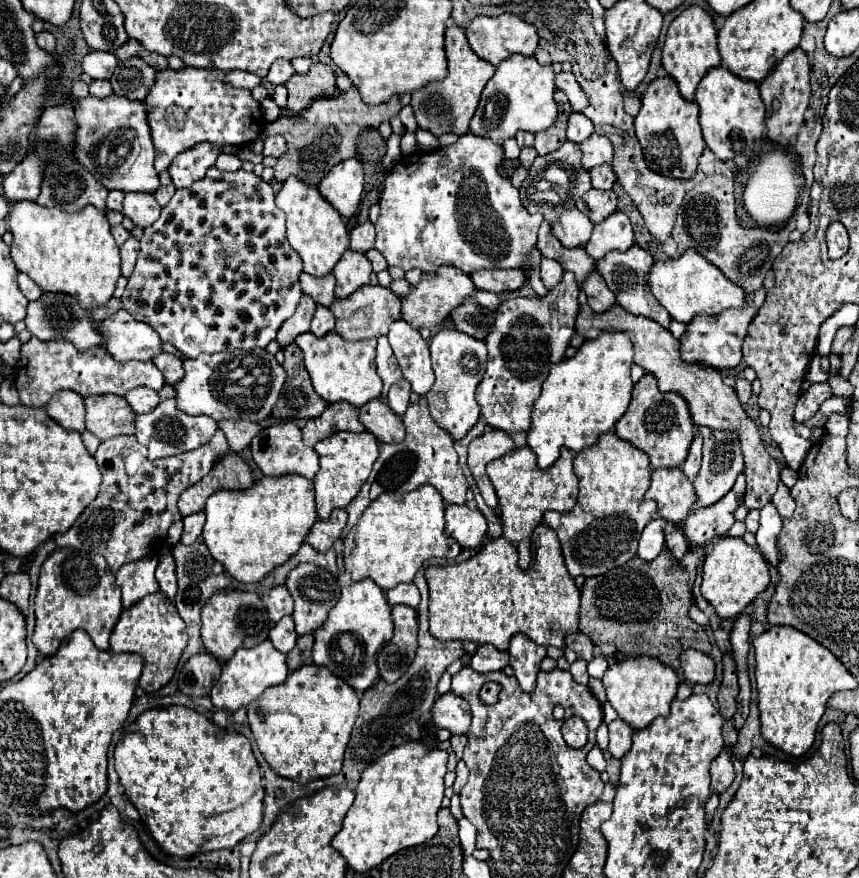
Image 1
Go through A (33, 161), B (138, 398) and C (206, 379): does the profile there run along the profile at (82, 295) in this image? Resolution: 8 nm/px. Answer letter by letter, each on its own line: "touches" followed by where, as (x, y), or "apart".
A: touches (24, 199)
B: apart
C: apart

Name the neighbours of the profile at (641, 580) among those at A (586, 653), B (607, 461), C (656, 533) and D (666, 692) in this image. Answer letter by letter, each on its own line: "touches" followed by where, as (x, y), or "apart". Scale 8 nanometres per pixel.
A: touches (587, 636)
B: touches (612, 568)
C: touches (651, 559)
D: touches (654, 657)

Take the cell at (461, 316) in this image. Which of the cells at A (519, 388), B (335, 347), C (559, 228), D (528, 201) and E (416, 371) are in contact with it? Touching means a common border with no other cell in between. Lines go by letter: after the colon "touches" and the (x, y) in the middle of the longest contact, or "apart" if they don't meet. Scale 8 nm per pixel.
A: touches (492, 326)
B: apart
C: apart
D: apart
E: apart

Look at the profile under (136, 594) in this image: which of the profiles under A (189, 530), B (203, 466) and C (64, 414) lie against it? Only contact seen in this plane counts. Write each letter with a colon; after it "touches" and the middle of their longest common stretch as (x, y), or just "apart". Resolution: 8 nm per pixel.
A: apart
B: touches (134, 561)
C: apart

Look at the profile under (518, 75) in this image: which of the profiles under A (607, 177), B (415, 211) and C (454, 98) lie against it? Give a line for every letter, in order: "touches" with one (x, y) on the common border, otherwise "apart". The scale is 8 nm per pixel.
A: apart
B: touches (485, 138)
C: touches (479, 99)

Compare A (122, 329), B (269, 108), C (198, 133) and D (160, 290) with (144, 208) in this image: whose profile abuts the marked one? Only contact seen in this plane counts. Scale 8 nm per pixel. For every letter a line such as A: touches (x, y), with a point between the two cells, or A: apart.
A: apart
B: apart
C: apart
D: touches (156, 220)

